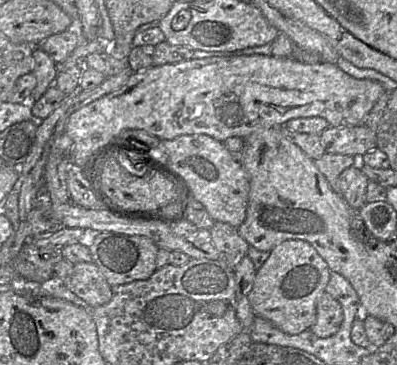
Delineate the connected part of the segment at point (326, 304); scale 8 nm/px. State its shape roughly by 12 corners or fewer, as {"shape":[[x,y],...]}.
{"shape":[[325,291],[310,330],[319,338],[338,332],[340,303]]}

